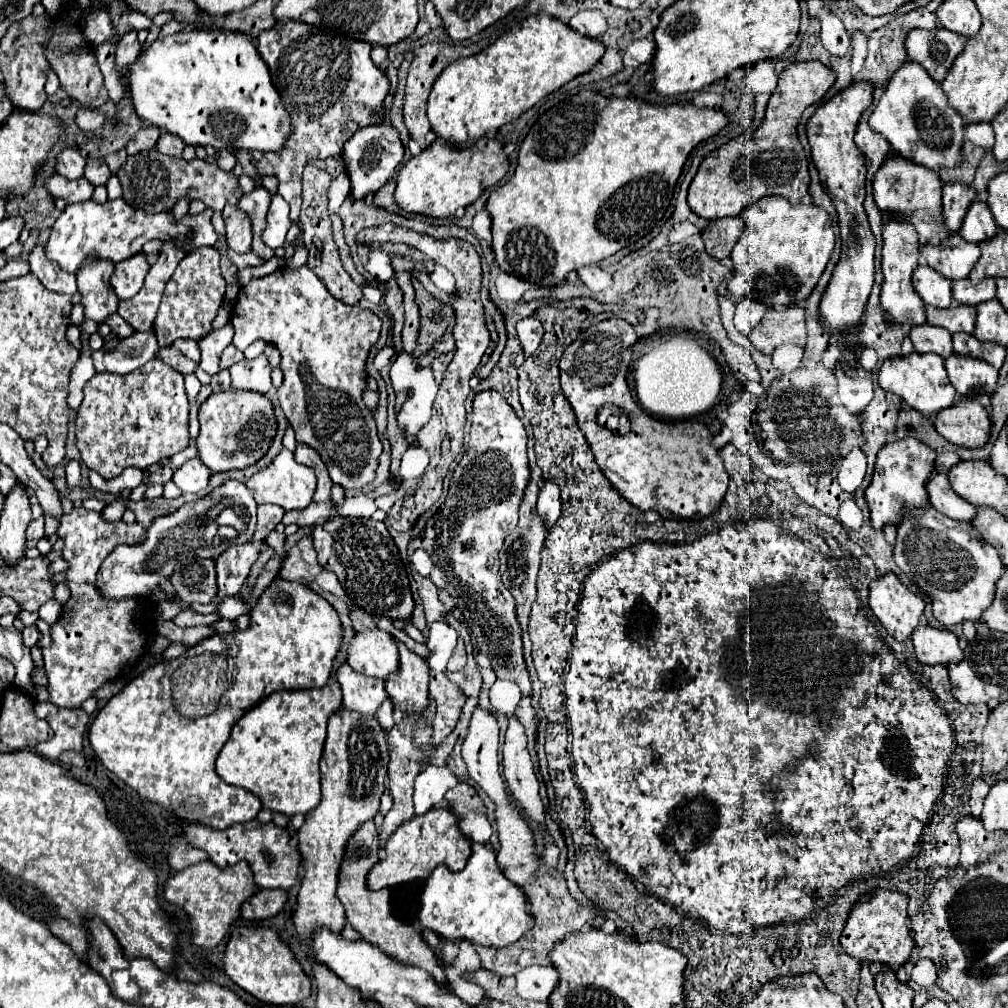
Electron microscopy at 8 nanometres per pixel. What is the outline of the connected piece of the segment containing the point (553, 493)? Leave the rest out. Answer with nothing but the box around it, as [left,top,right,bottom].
[537,480,561,528]

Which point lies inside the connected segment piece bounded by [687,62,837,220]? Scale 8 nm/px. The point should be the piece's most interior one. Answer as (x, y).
(746, 169)

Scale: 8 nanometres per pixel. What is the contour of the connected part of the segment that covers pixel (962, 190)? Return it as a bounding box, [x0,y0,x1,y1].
[943,182,977,232]

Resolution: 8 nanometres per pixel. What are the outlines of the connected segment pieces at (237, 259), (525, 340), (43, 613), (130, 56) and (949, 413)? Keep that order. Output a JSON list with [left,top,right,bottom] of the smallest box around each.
[[225,244,265,268],[517,316,543,356],[39,598,63,624],[117,32,141,76],[935,396,989,448]]

